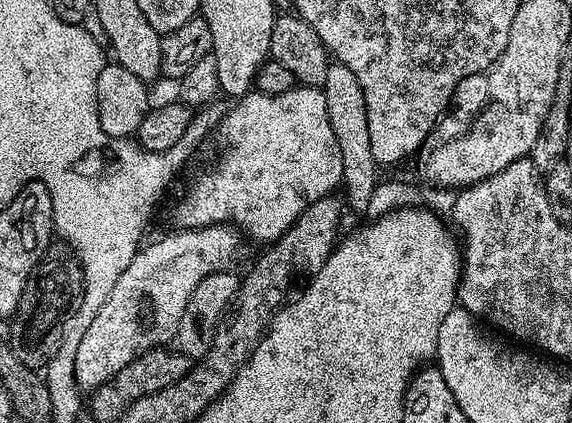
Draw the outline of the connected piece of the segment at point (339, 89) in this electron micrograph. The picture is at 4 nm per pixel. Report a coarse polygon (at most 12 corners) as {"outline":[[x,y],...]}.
{"outline":[[332,62],[321,90],[341,149],[346,202],[363,209],[381,179],[365,93]]}

